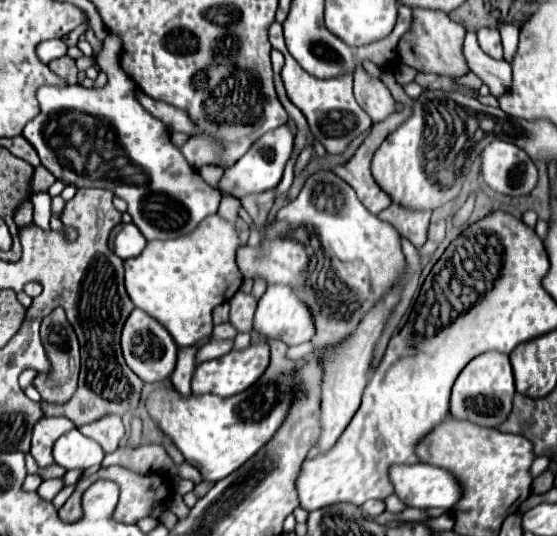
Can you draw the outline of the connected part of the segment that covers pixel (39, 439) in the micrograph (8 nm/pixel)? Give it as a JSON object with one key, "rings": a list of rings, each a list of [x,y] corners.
{"rings":[[[42,418],[34,426],[34,436],[32,436],[32,450],[30,454],[38,462],[38,466],[50,466],[52,460],[52,446],[54,442],[72,430],[74,424],[68,418]]]}

